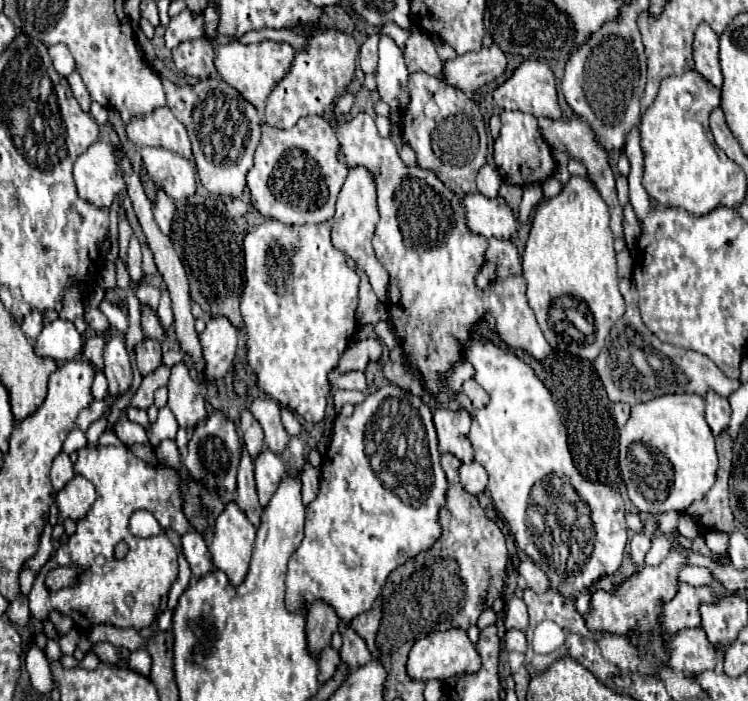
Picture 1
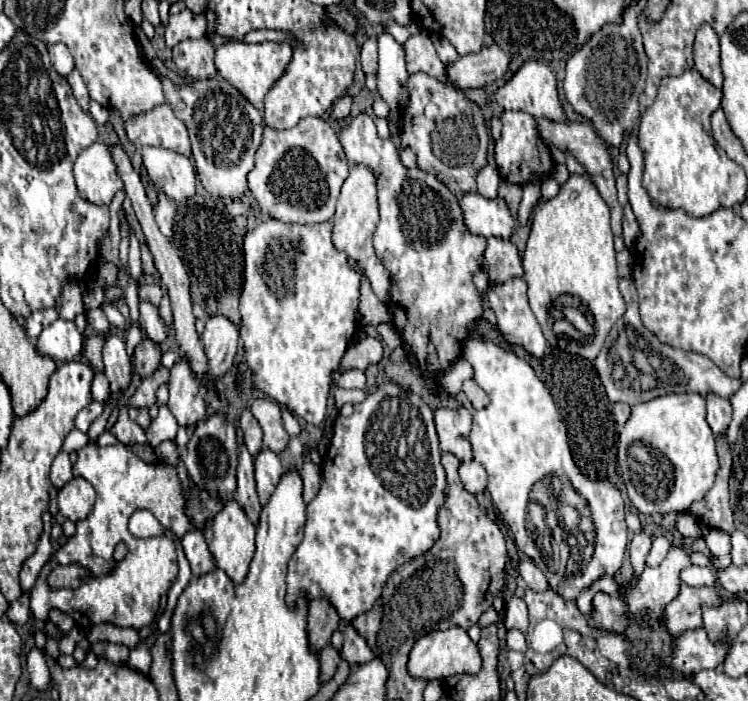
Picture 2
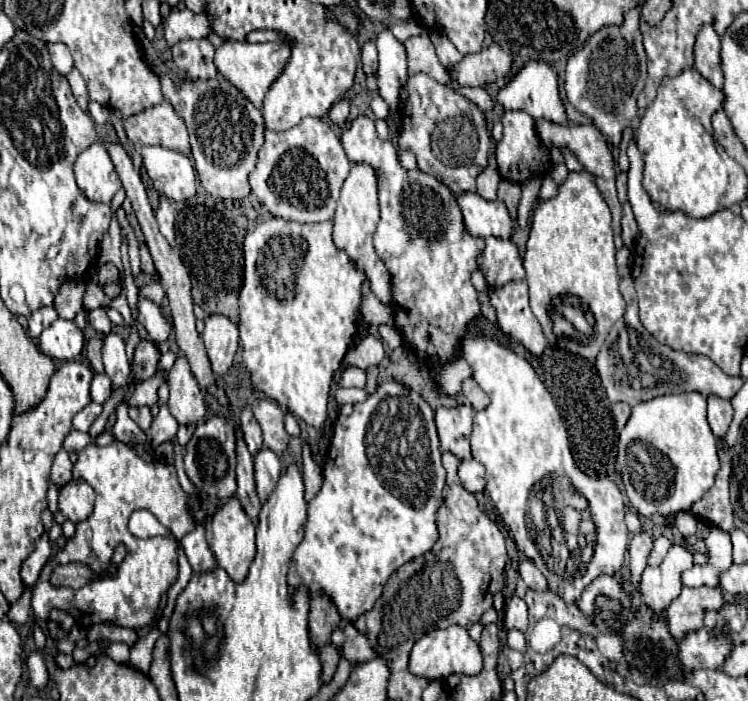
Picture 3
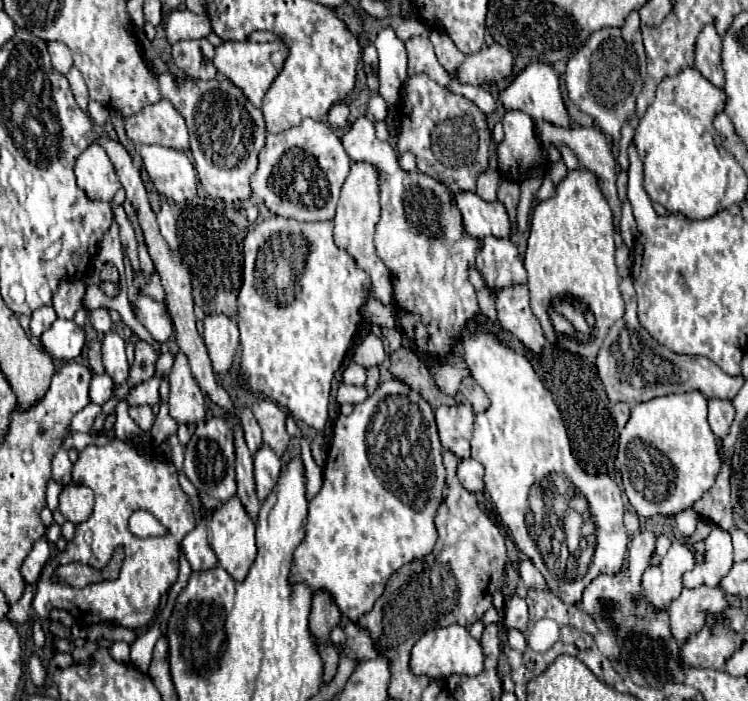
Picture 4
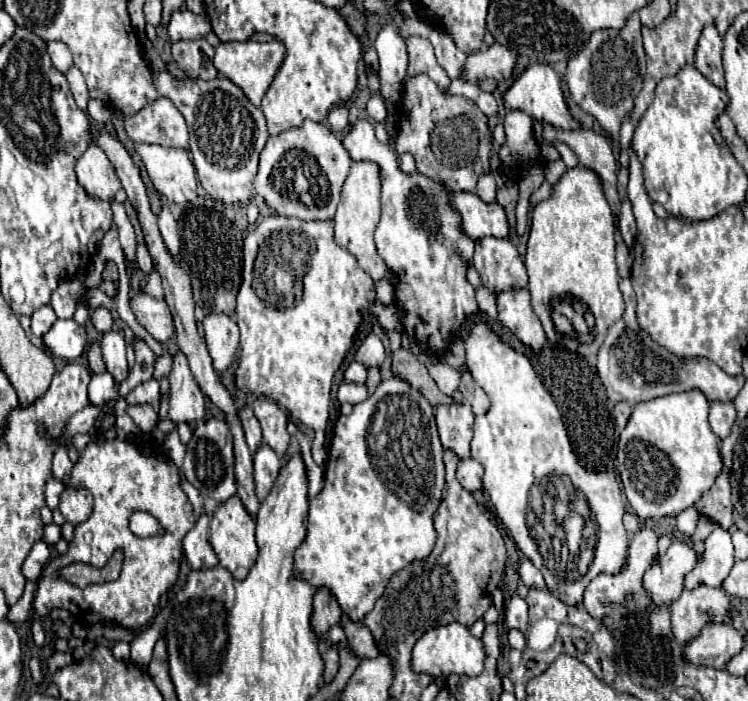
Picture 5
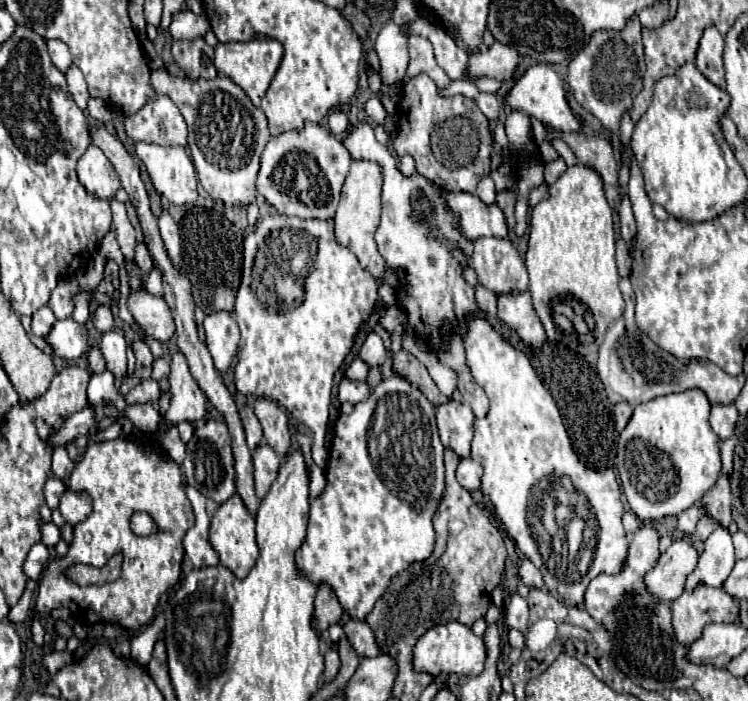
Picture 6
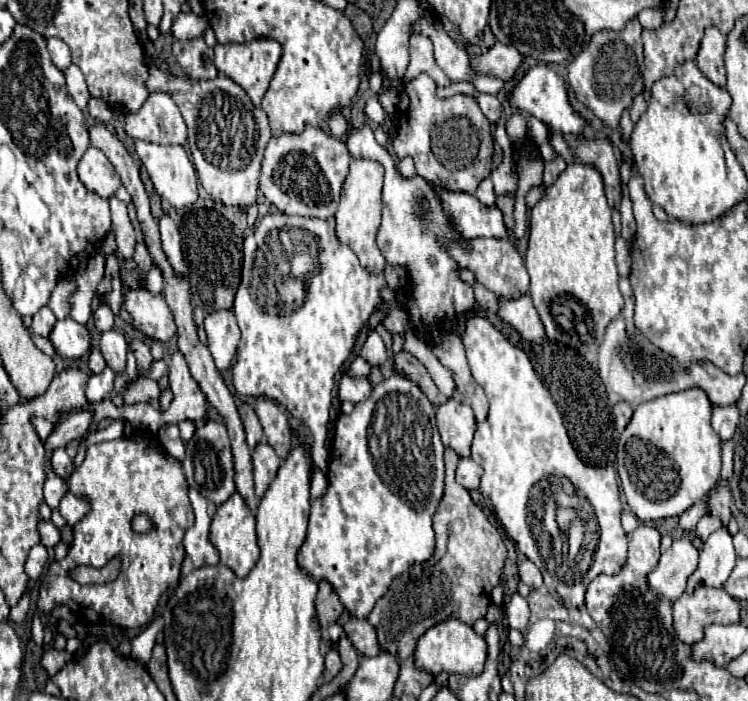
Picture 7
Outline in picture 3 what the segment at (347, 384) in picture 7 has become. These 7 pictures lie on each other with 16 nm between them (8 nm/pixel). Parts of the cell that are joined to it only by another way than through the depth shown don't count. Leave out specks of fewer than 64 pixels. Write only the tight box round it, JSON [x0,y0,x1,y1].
[336,388,366,406]

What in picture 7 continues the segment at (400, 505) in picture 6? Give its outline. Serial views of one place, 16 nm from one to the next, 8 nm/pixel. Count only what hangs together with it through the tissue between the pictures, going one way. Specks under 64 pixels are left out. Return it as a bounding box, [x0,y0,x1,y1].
[298,374,444,618]

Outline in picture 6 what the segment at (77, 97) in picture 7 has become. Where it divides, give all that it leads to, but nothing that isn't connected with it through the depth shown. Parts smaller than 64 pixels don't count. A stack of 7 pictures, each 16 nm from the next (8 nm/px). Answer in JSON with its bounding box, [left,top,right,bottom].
[66,64,90,110]

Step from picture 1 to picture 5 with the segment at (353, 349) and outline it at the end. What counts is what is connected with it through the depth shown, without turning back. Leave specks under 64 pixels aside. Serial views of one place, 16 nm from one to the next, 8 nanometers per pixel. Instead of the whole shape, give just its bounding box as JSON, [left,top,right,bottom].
[354,334,386,368]

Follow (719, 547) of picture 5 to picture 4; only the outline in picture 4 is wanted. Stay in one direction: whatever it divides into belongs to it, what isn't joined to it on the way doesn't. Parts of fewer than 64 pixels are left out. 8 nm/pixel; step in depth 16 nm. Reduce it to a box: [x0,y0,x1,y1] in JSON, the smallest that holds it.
[684,528,732,588]

